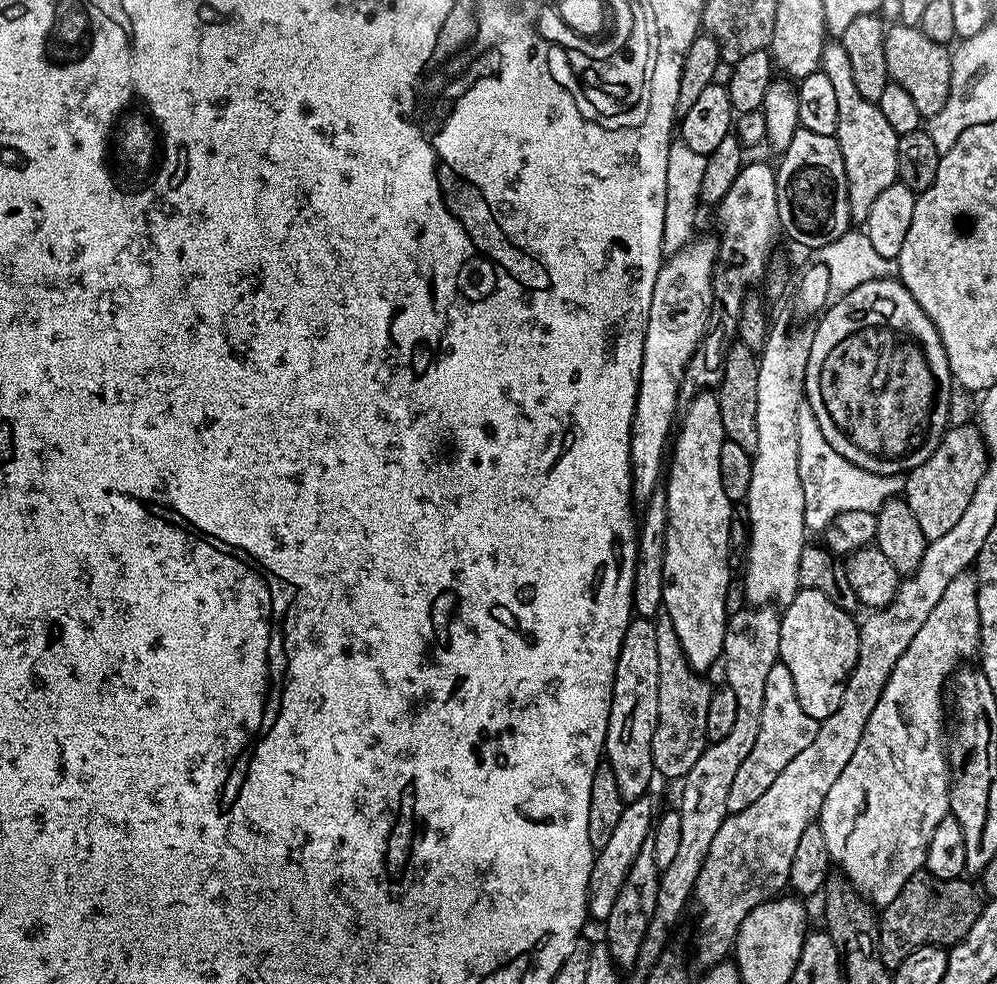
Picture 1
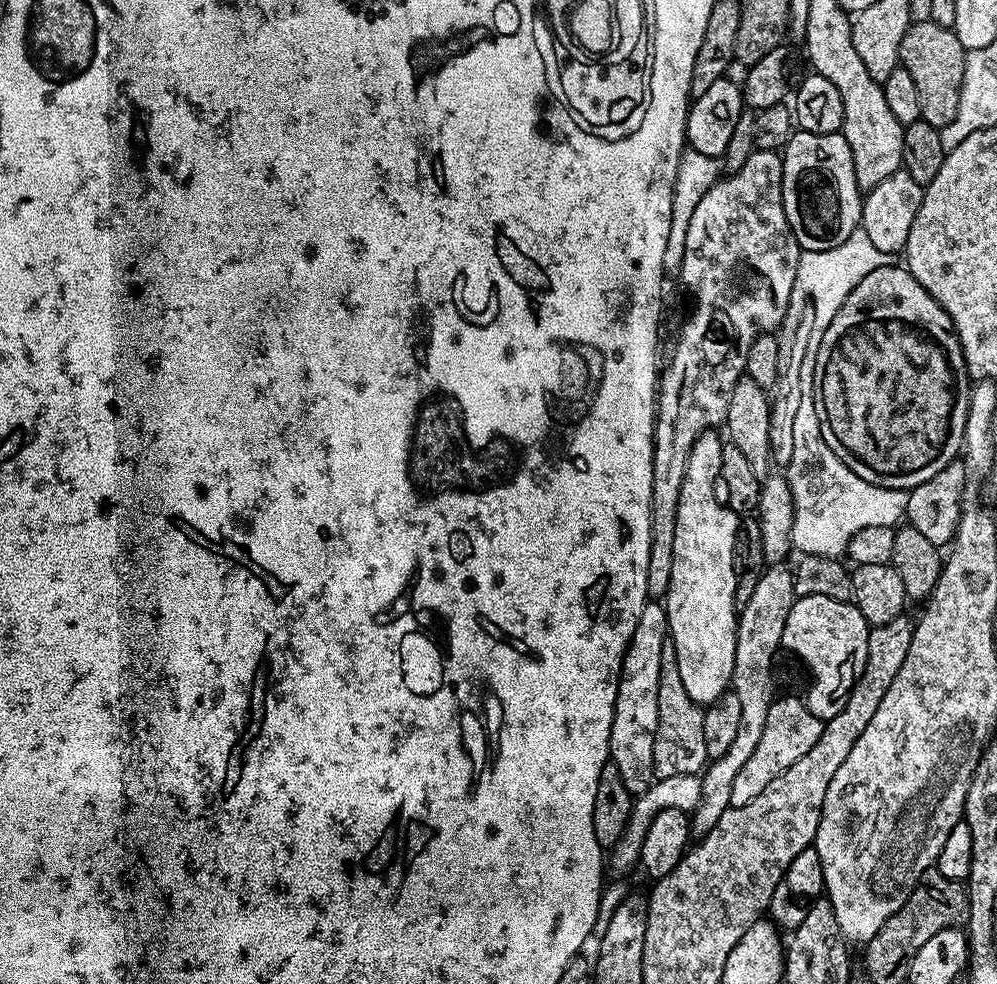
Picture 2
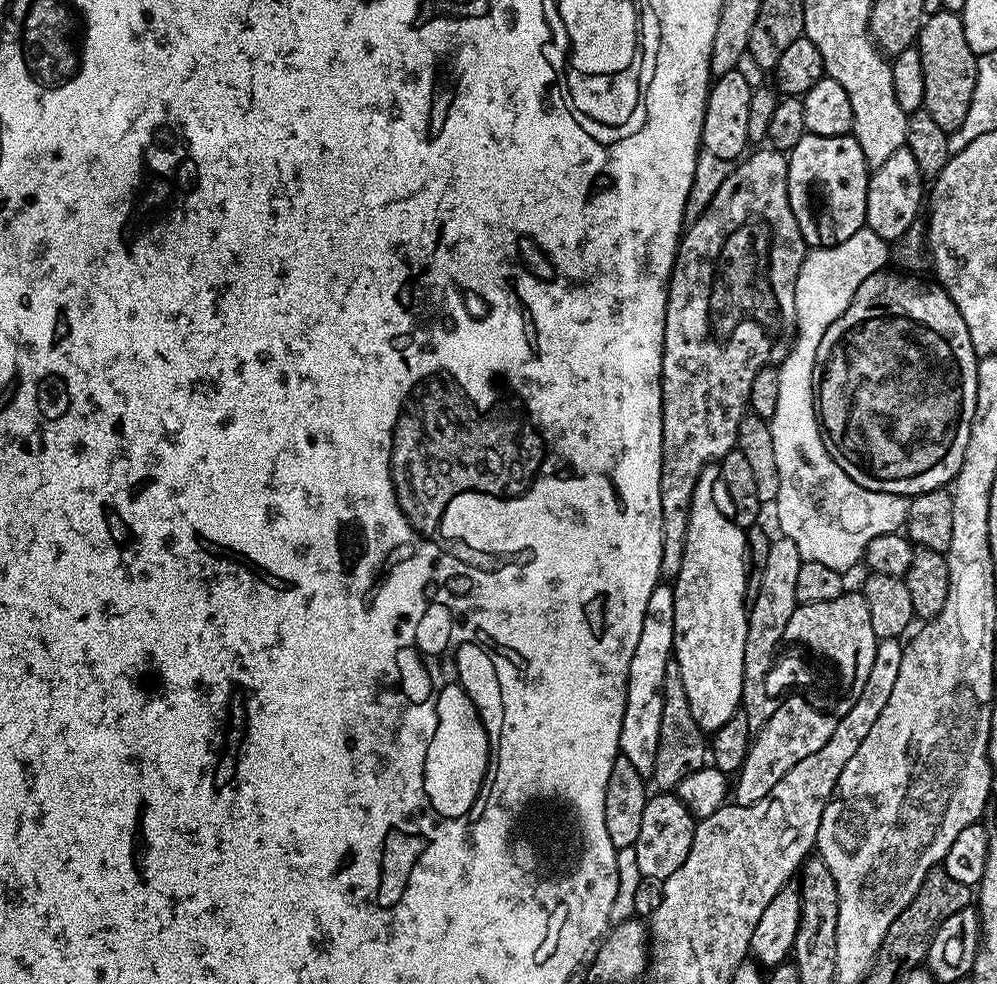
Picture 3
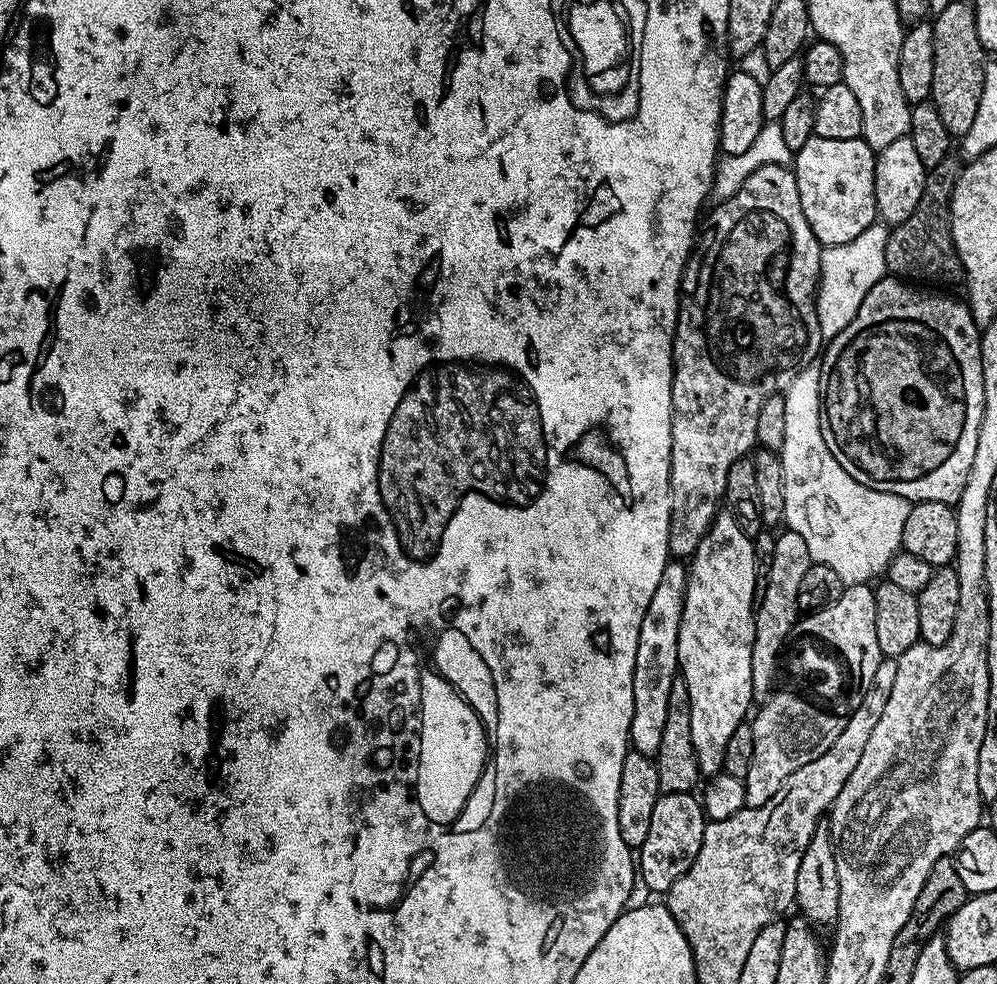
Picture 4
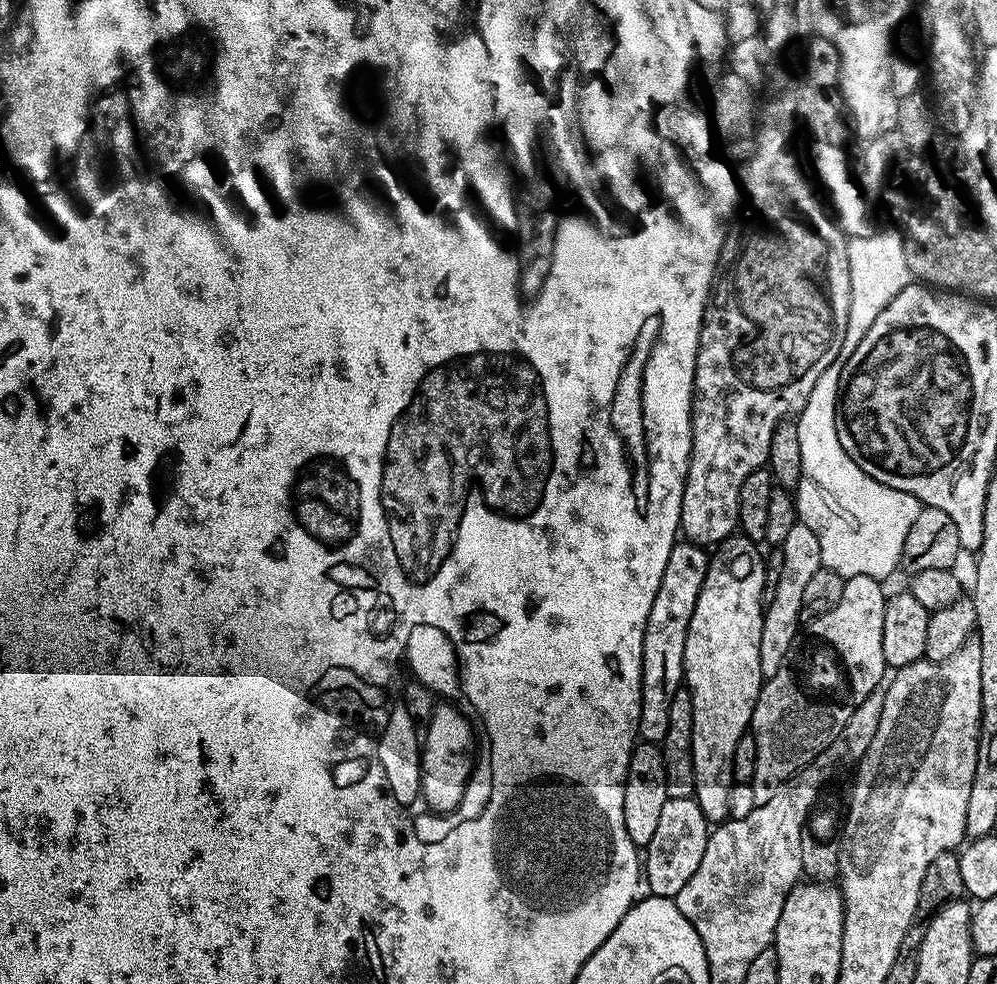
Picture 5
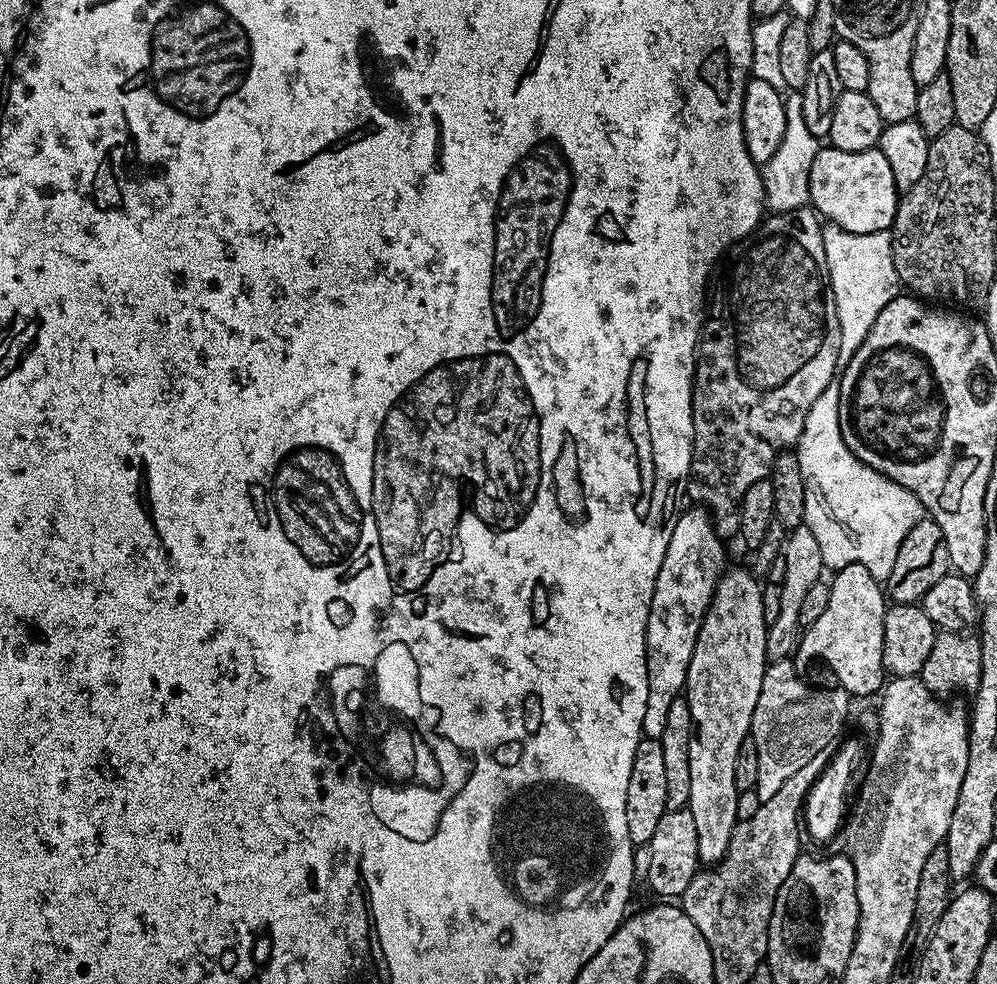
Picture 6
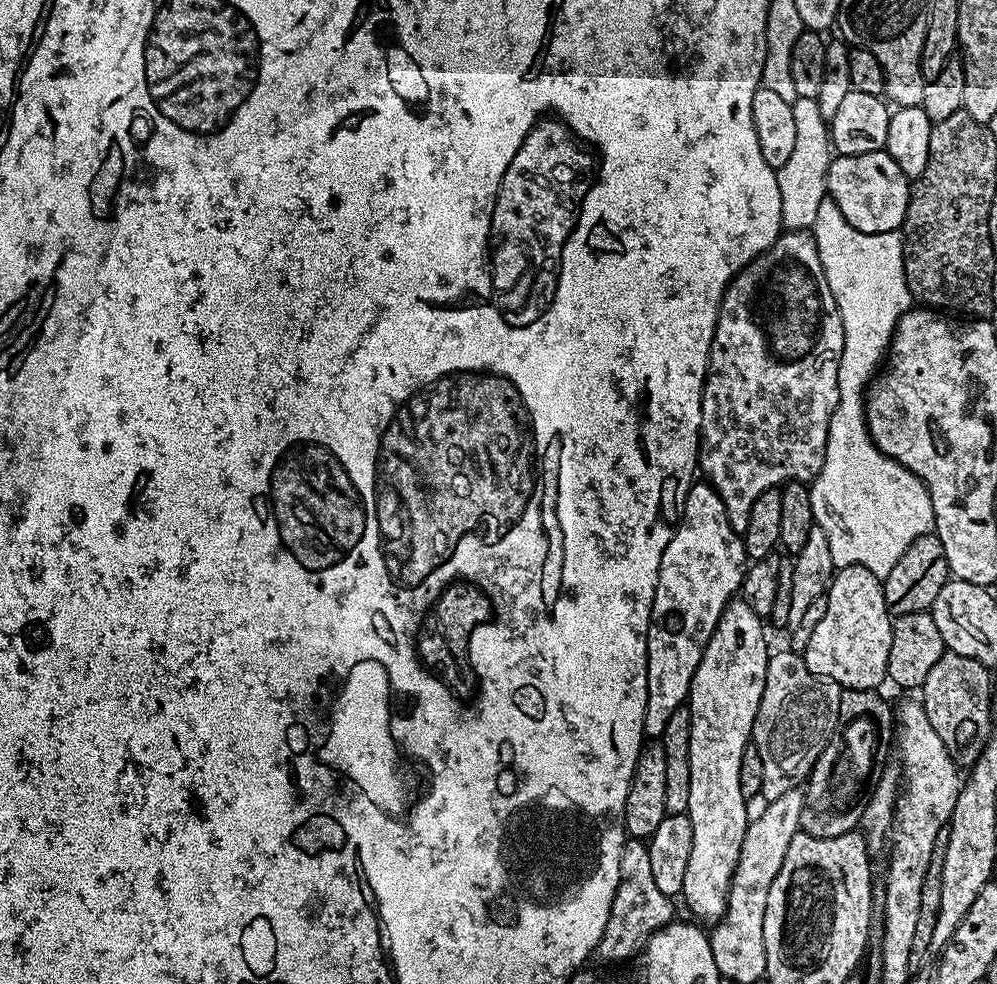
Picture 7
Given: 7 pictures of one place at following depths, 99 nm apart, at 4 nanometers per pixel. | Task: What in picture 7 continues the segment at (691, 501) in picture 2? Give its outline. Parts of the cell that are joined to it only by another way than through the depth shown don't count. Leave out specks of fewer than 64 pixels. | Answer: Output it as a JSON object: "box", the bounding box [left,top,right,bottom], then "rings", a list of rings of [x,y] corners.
{"box":[682,598,770,922],"rings":[[[734,598],[730,601],[710,638],[710,642],[706,642],[702,662],[698,662],[698,670],[694,670],[694,678],[690,682],[690,690],[688,691],[686,707],[690,714],[690,806],[686,814],[690,818],[694,838],[690,846],[690,862],[686,862],[686,882],[684,883],[682,900],[688,903],[689,910],[697,916],[693,917],[700,922],[705,922],[704,920],[715,922],[724,915],[728,905],[728,891],[732,889],[732,875],[736,873],[736,867],[738,866],[738,854],[742,854],[742,838],[746,838],[746,830],[748,829],[746,800],[742,794],[742,786],[738,786],[738,766],[742,766],[742,750],[751,741],[754,718],[758,714],[758,702],[762,702],[762,690],[766,682],[766,666],[768,665],[770,647],[768,648],[768,640],[764,637],[764,628],[766,629],[765,621],[743,598]]]}

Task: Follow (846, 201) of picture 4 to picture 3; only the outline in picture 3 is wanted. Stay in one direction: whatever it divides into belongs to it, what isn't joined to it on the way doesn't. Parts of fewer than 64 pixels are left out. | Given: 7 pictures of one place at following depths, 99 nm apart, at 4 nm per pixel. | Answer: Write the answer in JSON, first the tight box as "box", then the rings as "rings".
{"box":[788,134,869,249],"rings":[[[805,134],[792,148],[788,156],[790,210],[794,210],[798,230],[802,230],[809,249],[841,244],[850,234],[865,227],[869,175],[862,146],[858,146],[851,134],[834,138]]]}

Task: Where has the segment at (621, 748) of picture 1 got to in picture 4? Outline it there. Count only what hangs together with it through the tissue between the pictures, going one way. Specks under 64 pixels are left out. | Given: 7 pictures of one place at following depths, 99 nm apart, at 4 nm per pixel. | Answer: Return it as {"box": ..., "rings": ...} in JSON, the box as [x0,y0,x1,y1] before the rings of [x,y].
{"box":[628,562,687,757],"rings":[[[669,562],[662,570],[662,579],[654,589],[650,606],[646,606],[646,618],[642,618],[642,630],[638,634],[638,654],[634,658],[634,718],[628,739],[635,751],[650,757],[655,757],[658,746],[662,746],[670,686],[678,679],[678,630],[687,585],[687,567],[680,562]]]}

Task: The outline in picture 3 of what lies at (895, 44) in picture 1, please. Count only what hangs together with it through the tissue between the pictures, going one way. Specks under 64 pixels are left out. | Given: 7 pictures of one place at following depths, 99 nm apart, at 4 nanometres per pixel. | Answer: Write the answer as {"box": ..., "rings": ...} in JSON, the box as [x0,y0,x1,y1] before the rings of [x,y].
{"box":[918,10,978,133],"rings":[[[943,10],[931,13],[931,15],[925,19],[924,25],[920,28],[918,47],[922,54],[922,70],[926,81],[926,98],[924,99],[923,111],[928,112],[930,118],[934,118],[934,122],[938,122],[938,126],[942,126],[944,132],[950,133],[954,130],[958,130],[958,126],[962,126],[962,122],[966,118],[966,113],[970,111],[970,102],[974,98],[974,86],[976,85],[976,79],[978,78],[978,66],[976,65],[978,54],[974,50],[970,50],[970,42],[966,42],[966,30],[964,29],[964,22],[961,13],[945,12]]]}

